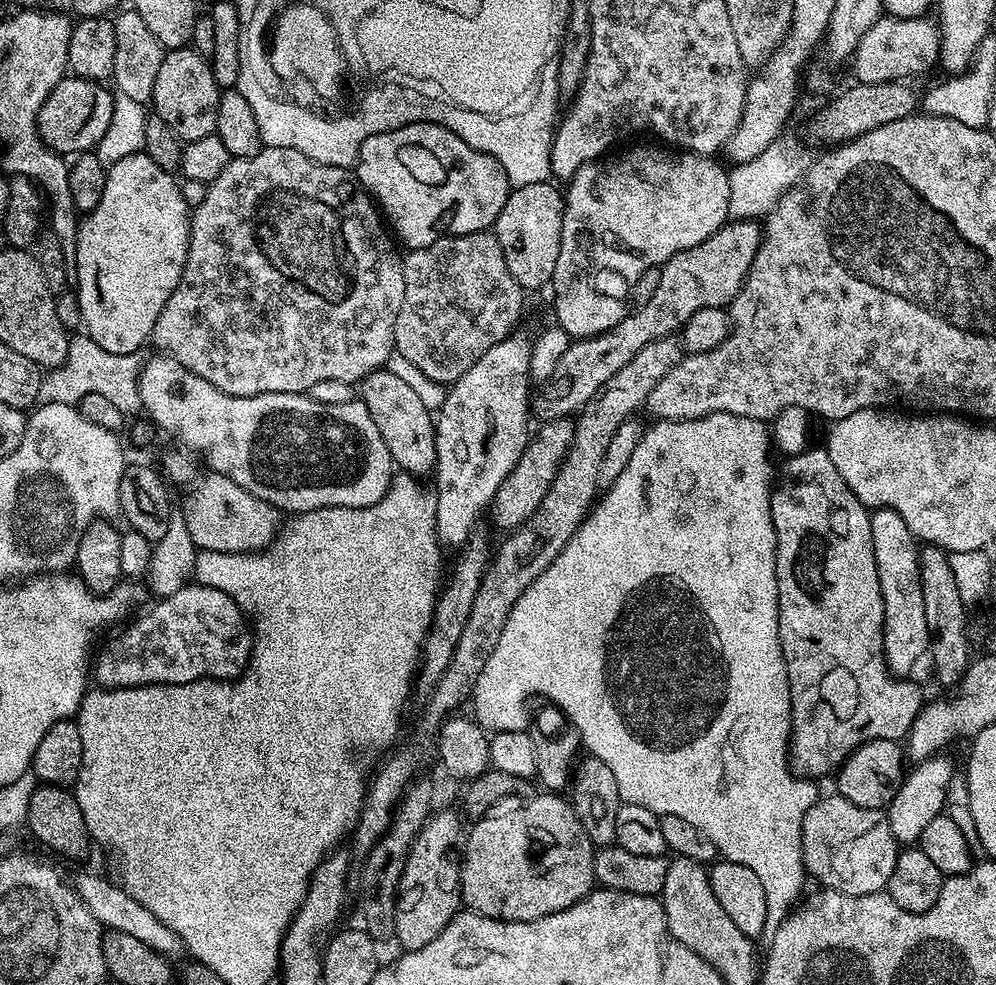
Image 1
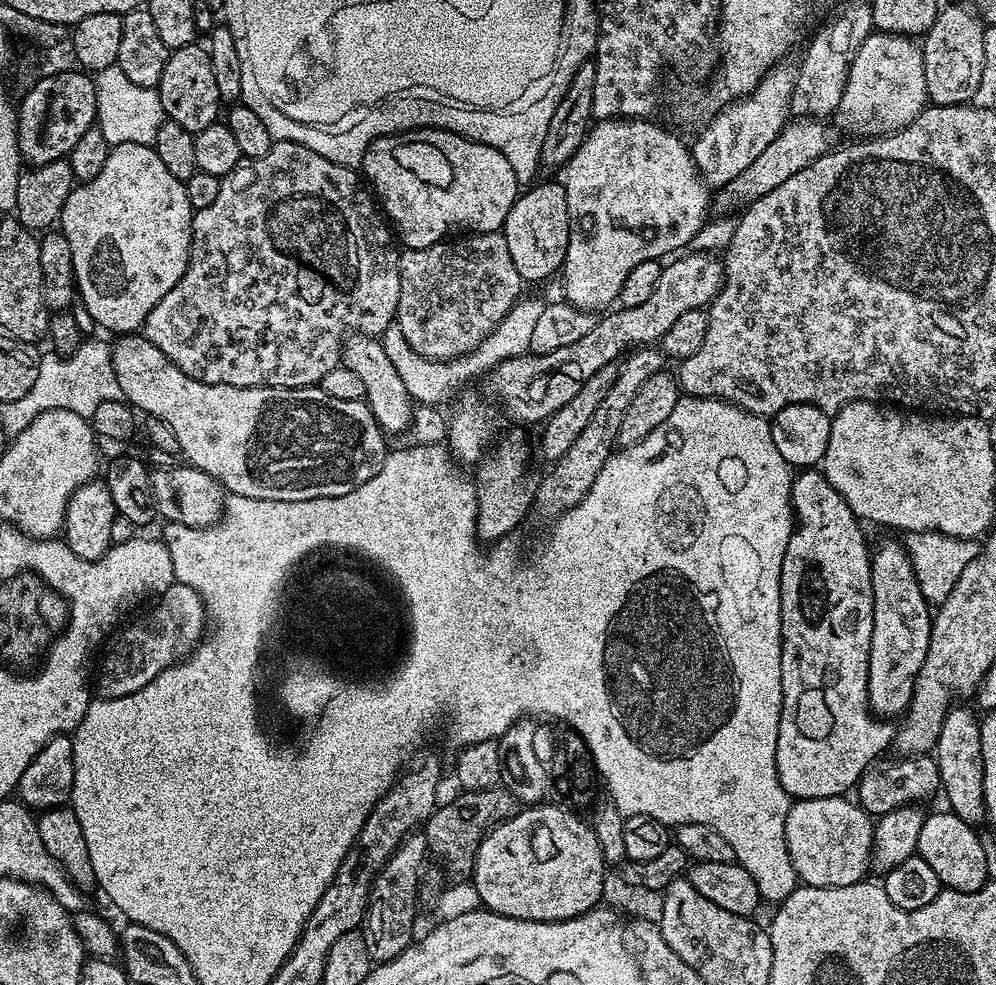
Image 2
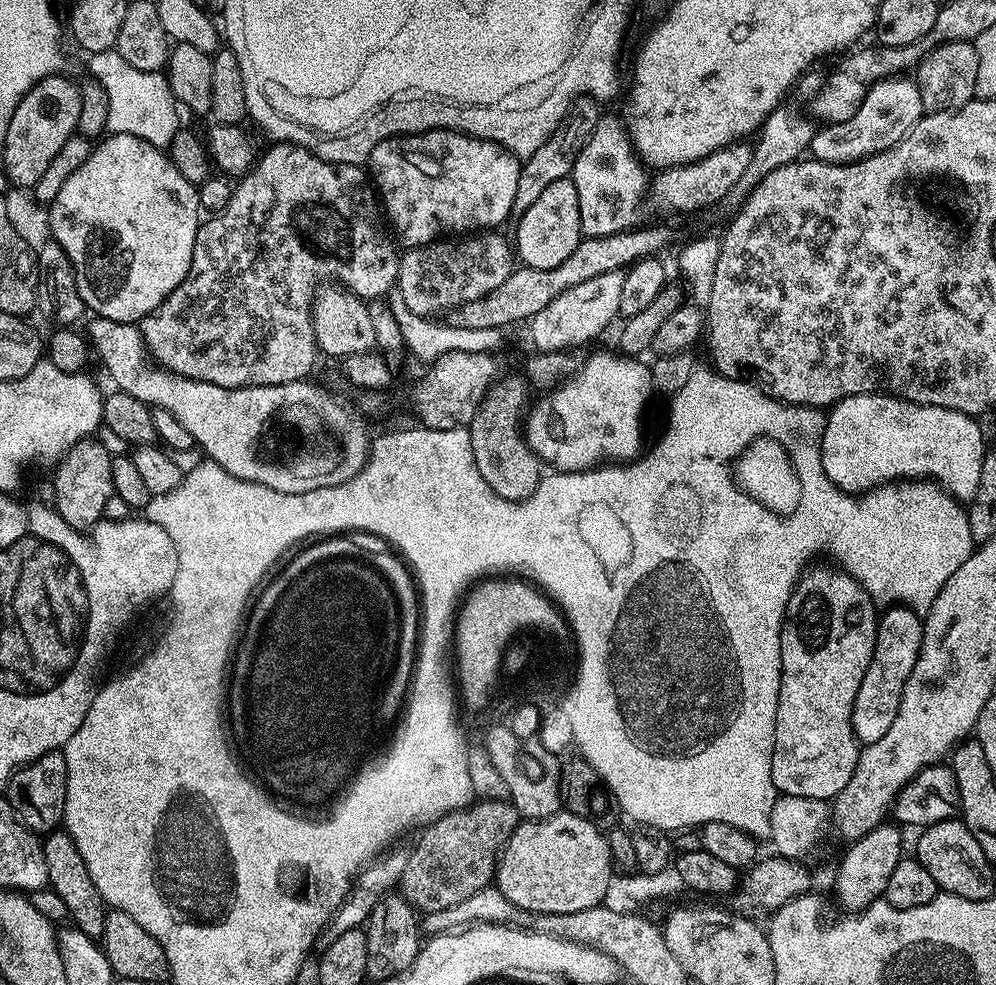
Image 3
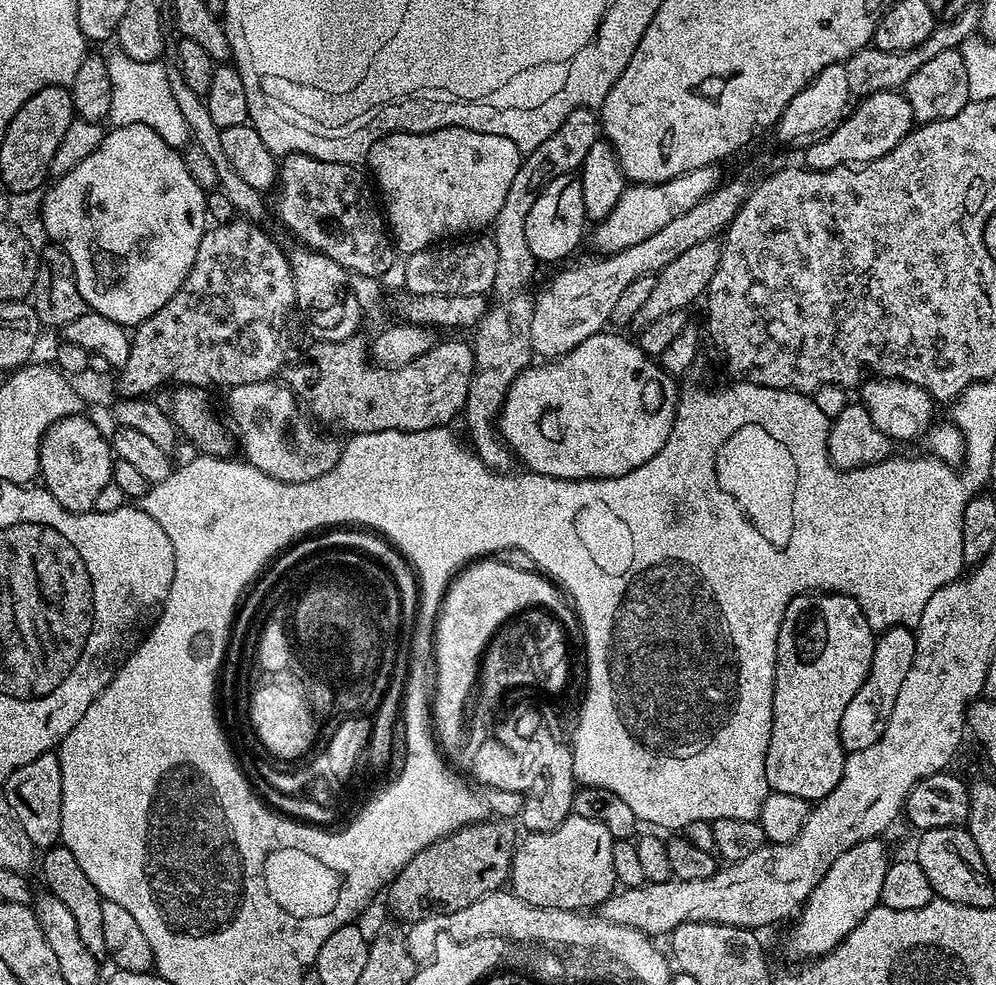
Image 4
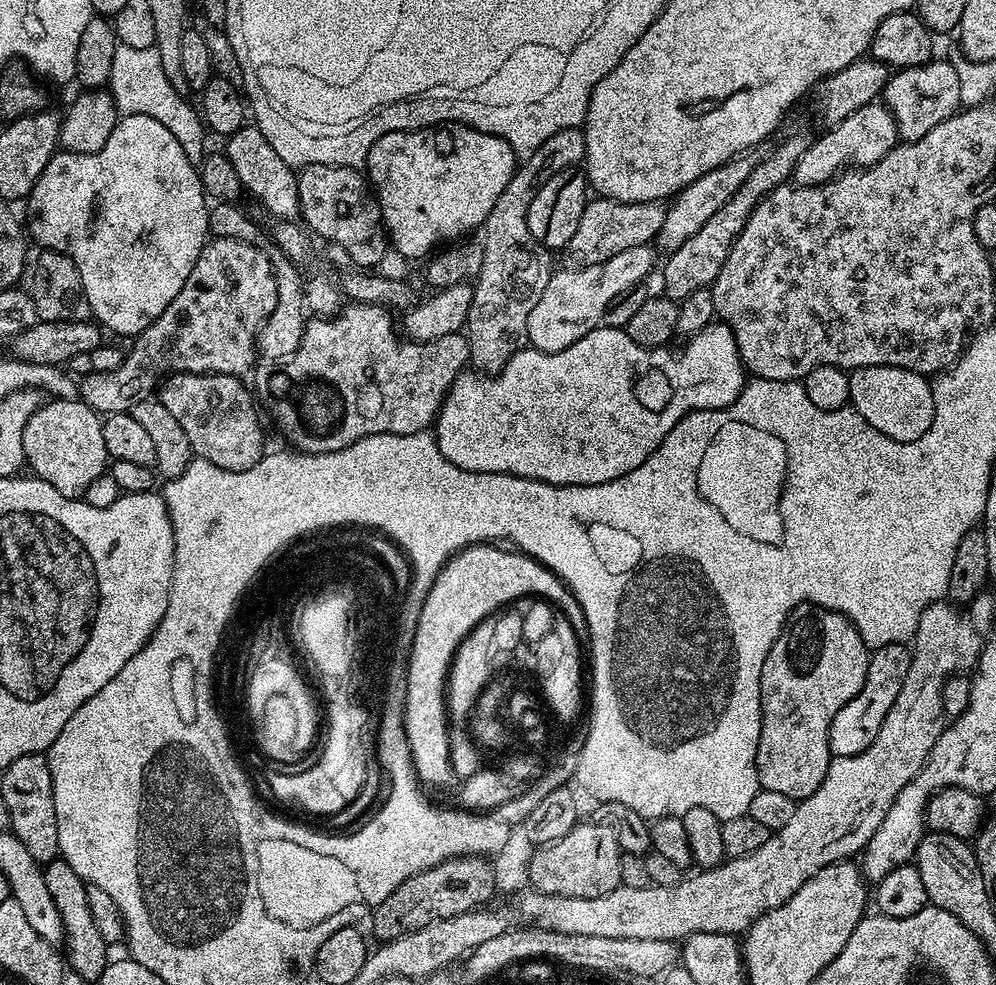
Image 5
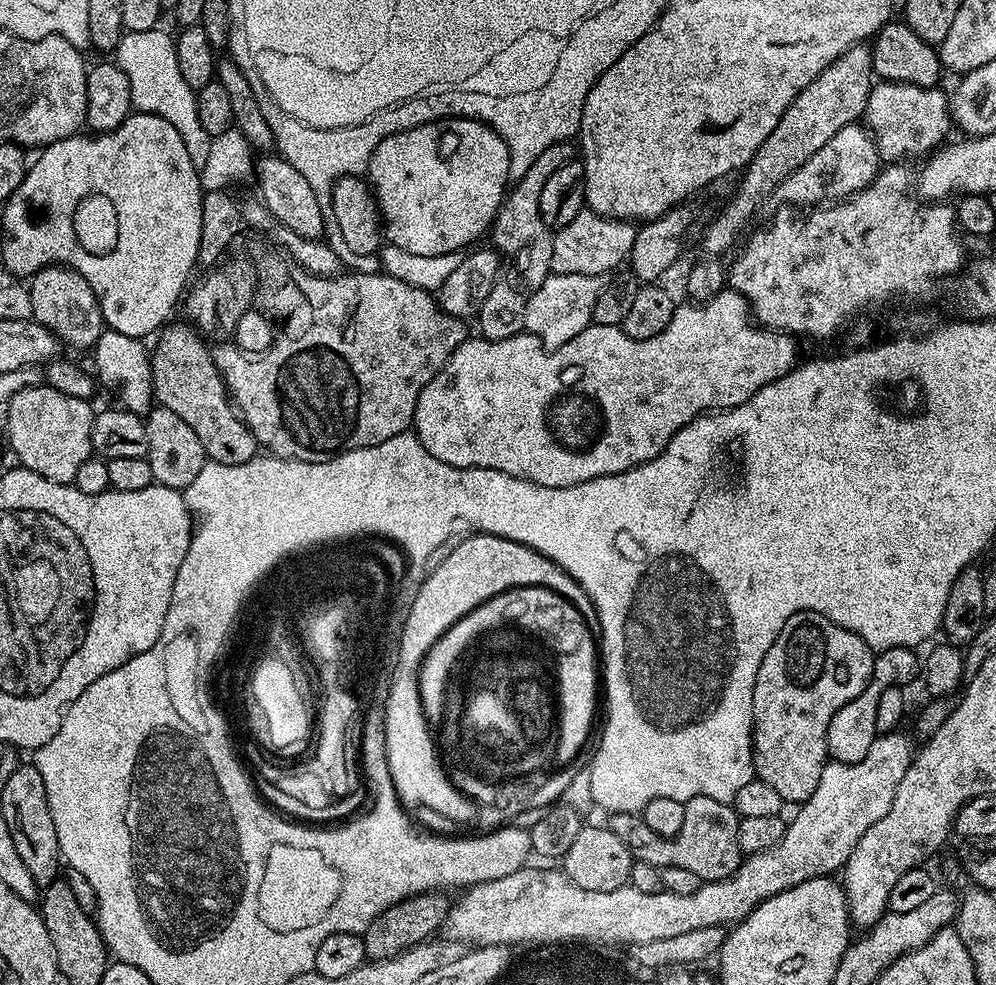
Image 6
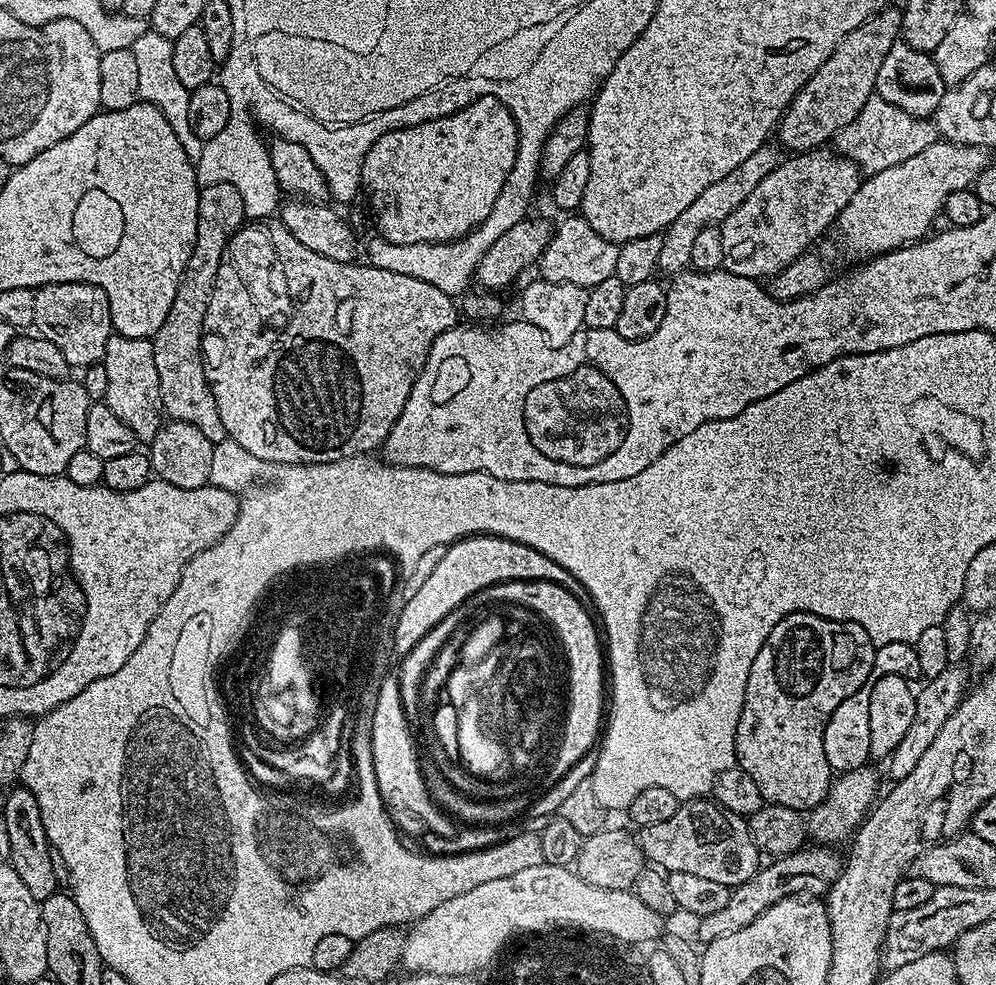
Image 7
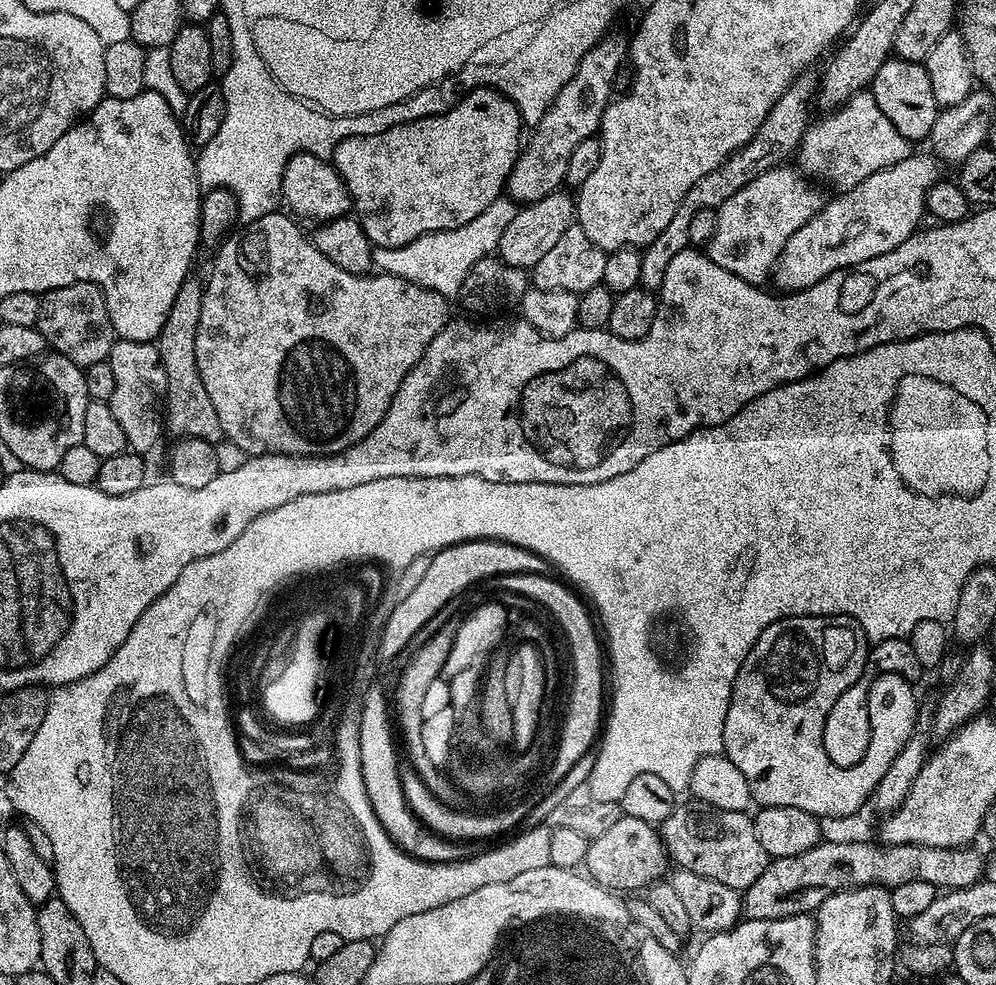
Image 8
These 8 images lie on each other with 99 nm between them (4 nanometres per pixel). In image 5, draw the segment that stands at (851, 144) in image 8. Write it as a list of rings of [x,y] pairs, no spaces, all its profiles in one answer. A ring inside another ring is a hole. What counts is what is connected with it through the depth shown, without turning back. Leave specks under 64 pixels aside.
[[[936,58],[917,68],[899,69],[889,78],[884,92],[882,88],[882,103],[894,118],[896,135],[901,141],[911,142],[930,134],[938,122],[950,118],[961,107],[955,63],[943,64]]]

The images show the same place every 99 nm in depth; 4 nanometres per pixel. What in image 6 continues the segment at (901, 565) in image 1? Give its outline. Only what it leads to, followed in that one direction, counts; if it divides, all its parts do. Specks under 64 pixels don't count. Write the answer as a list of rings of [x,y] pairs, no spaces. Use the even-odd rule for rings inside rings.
[[[891,648],[885,652],[875,653],[872,662],[872,681],[868,683],[867,688],[862,690],[862,694],[858,694],[858,698],[846,702],[846,706],[842,706],[842,710],[838,710],[830,722],[828,755],[832,760],[853,764],[854,762],[862,762],[862,758],[866,758],[866,750],[870,750],[870,746],[878,735],[876,715],[878,714],[880,694],[885,692],[887,688],[904,686],[904,683],[915,672],[917,675],[918,660],[916,664],[916,655],[917,653],[911,648]]]

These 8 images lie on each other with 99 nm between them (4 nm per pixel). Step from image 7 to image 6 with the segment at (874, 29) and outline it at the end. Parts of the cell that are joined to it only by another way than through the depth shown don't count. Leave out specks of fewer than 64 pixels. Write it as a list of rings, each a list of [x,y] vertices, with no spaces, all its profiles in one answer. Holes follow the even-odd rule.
[[[861,42],[845,50],[834,63],[826,66],[826,70],[822,70],[822,74],[818,74],[818,78],[814,78],[814,82],[810,82],[810,86],[806,86],[794,102],[790,102],[786,114],[778,118],[778,126],[770,130],[766,142],[758,146],[754,158],[750,158],[742,170],[741,180],[737,182],[732,197],[725,202],[716,221],[705,230],[704,248],[709,257],[719,257],[719,252],[726,251],[735,242],[764,199],[768,195],[771,197],[777,186],[794,174],[794,170],[814,158],[814,154],[818,154],[818,150],[822,150],[822,146],[826,146],[838,130],[857,123],[864,116],[873,83],[872,54],[869,45]]]

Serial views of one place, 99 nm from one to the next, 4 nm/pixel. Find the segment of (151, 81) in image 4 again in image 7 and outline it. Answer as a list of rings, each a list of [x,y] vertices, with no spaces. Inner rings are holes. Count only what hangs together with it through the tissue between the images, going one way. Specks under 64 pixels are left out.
[[[145,30],[138,38],[138,42],[132,44],[131,50],[138,65],[138,94],[140,100],[145,104],[152,104],[158,110],[162,110],[166,122],[170,122],[170,130],[174,130],[174,134],[178,134],[178,142],[182,142],[189,158],[193,162],[200,160],[204,149],[204,141],[198,139],[192,129],[192,123],[190,122],[190,98],[192,94],[186,86],[182,86],[182,82],[174,70],[172,41],[162,38],[157,32]]]

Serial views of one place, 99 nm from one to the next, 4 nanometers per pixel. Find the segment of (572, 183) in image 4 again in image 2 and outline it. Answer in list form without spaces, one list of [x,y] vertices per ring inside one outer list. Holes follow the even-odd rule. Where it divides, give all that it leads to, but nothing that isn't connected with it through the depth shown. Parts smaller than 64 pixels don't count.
[[[536,182],[527,190],[517,195],[514,206],[510,206],[510,214],[506,214],[506,222],[502,229],[506,238],[506,246],[510,246],[510,258],[514,258],[514,270],[518,270],[521,281],[544,280],[561,271],[566,258],[566,246],[570,238],[570,214],[566,210],[566,190],[563,183],[540,184]]]

